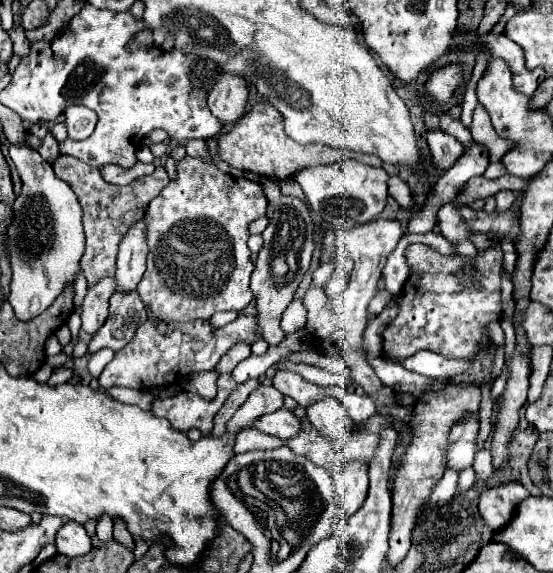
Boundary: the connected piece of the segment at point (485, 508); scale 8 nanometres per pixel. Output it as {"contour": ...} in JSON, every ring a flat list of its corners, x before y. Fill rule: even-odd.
{"contour":[[500,482,480,494,478,514,490,528,500,528,500,524,512,516,512,504,516,504,516,500,524,500,524,496,530,496,530,492,520,482]]}

